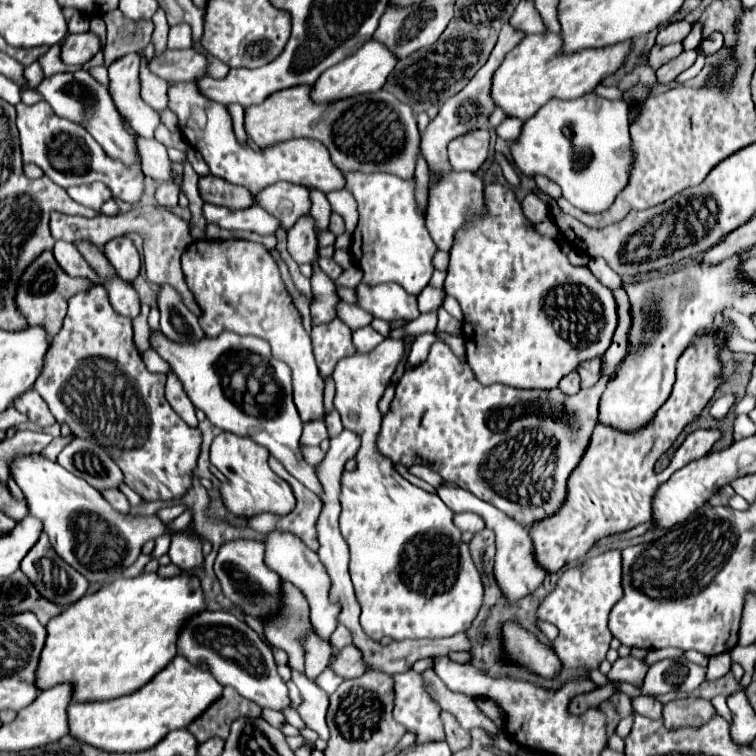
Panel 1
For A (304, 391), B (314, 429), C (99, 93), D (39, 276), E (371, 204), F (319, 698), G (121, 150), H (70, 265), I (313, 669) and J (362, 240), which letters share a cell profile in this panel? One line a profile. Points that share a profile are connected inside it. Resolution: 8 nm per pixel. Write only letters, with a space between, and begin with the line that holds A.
A
B
C G
D
E J
F
H
I

